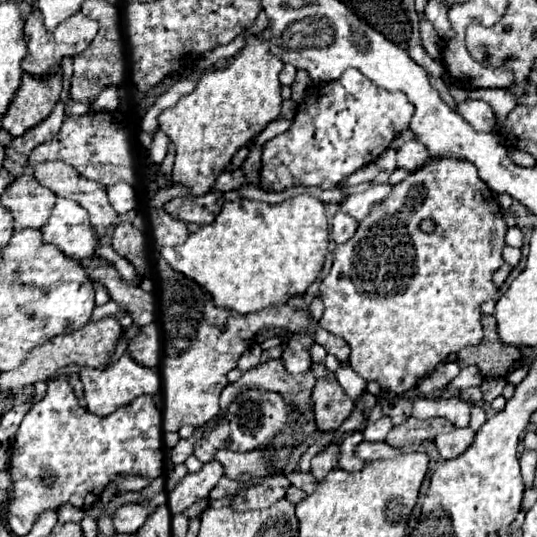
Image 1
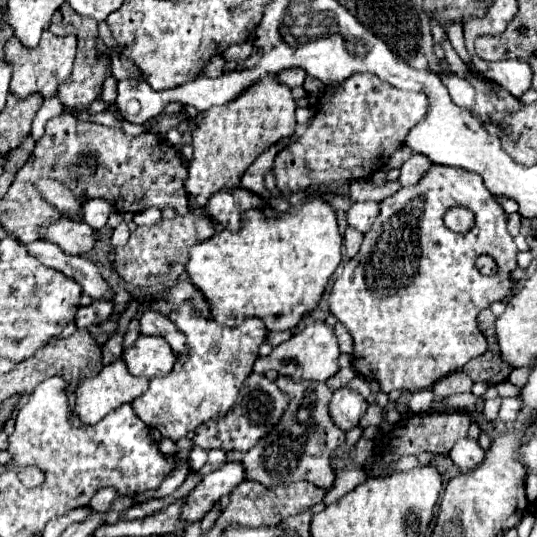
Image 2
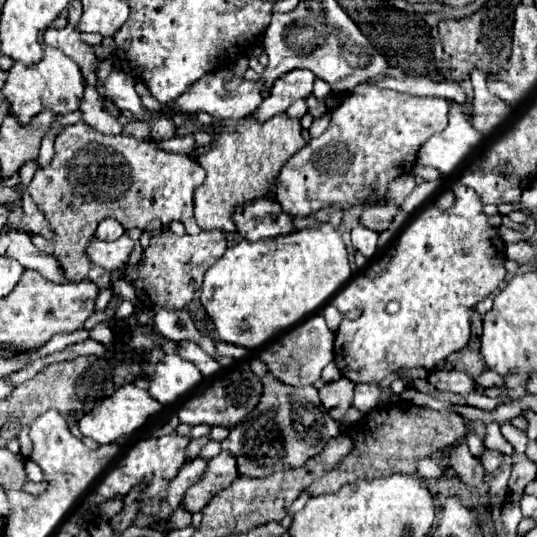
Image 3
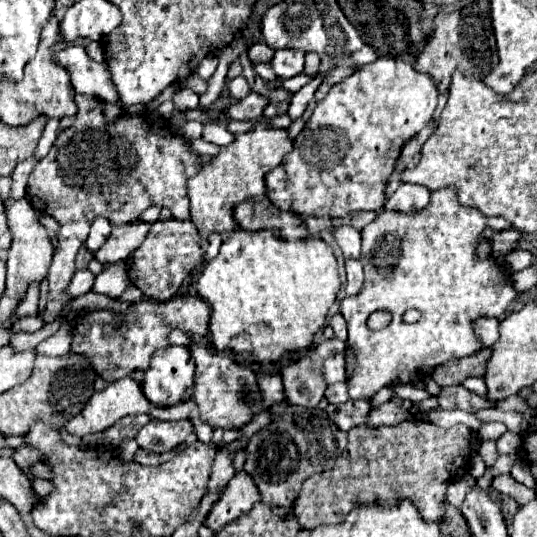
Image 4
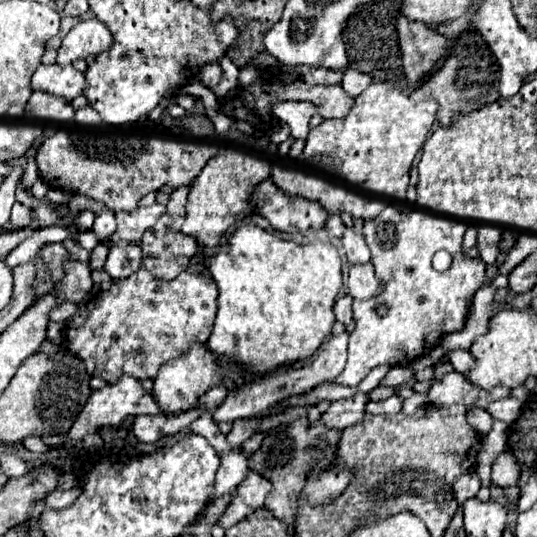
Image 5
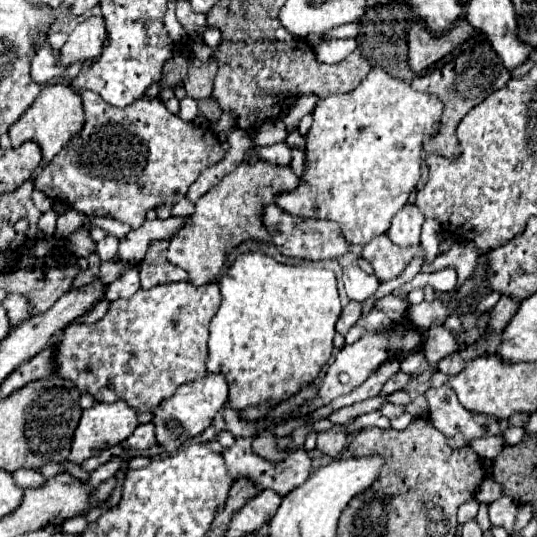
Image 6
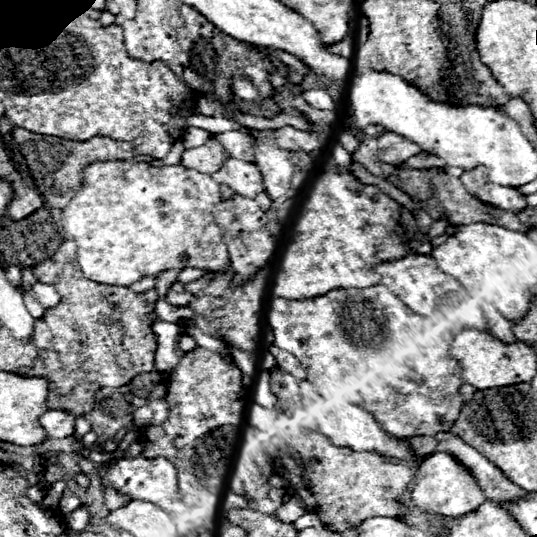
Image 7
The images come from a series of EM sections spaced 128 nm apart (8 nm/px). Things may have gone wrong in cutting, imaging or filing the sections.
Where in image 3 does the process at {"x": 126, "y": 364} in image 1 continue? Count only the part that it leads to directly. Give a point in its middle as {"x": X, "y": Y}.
{"x": 126, "y": 411}

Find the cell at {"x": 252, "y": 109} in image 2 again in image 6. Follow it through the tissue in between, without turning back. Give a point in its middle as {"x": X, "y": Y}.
{"x": 232, "y": 213}

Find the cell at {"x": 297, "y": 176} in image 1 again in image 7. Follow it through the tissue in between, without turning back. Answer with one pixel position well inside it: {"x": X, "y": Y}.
{"x": 132, "y": 221}

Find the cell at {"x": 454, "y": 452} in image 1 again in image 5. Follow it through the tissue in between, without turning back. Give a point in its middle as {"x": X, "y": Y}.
{"x": 485, "y": 523}

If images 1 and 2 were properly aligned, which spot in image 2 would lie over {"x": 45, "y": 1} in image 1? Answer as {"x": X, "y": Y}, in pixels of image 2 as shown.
{"x": 31, "y": 2}

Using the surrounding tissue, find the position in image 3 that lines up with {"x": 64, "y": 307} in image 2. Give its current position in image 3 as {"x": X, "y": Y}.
{"x": 76, "y": 319}

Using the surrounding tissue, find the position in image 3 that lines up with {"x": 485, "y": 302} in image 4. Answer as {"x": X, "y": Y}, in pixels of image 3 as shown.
{"x": 471, "y": 288}

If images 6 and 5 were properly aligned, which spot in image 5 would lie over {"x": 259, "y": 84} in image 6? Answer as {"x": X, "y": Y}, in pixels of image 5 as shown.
{"x": 255, "y": 107}

